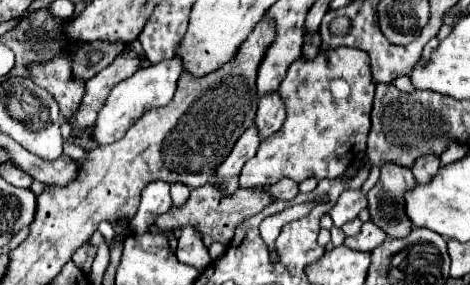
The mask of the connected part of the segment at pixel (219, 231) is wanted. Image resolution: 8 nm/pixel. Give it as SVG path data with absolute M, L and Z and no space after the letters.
M205 184L199 188L191 190L189 200L183 206L173 206L169 212L159 216L159 228L163 230L173 230L177 226L195 226L197 230L201 230L203 234L203 242L209 247L213 242L221 242L221 244L229 244L235 228L245 222L247 218L259 214L265 206L269 206L275 198L263 190L263 188L239 188L233 194L227 194L225 190L219 190L219 186L213 184Z

